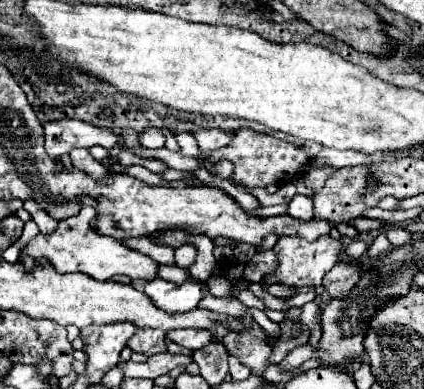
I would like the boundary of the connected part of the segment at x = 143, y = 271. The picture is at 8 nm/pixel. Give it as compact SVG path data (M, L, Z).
M83 207L77 215L67 217L63 221L59 221L57 231L53 231L47 239L39 233L25 249L23 253L39 259L39 257L47 257L53 265L55 271L59 273L71 273L71 271L79 271L79 273L87 273L93 279L99 281L107 281L113 275L127 275L133 283L135 281L153 281L159 277L159 263L155 259L151 259L149 255L143 255L135 249L129 249L123 241L115 239L115 237L107 237L107 235L99 235L93 233L89 223L91 223L91 207Z

